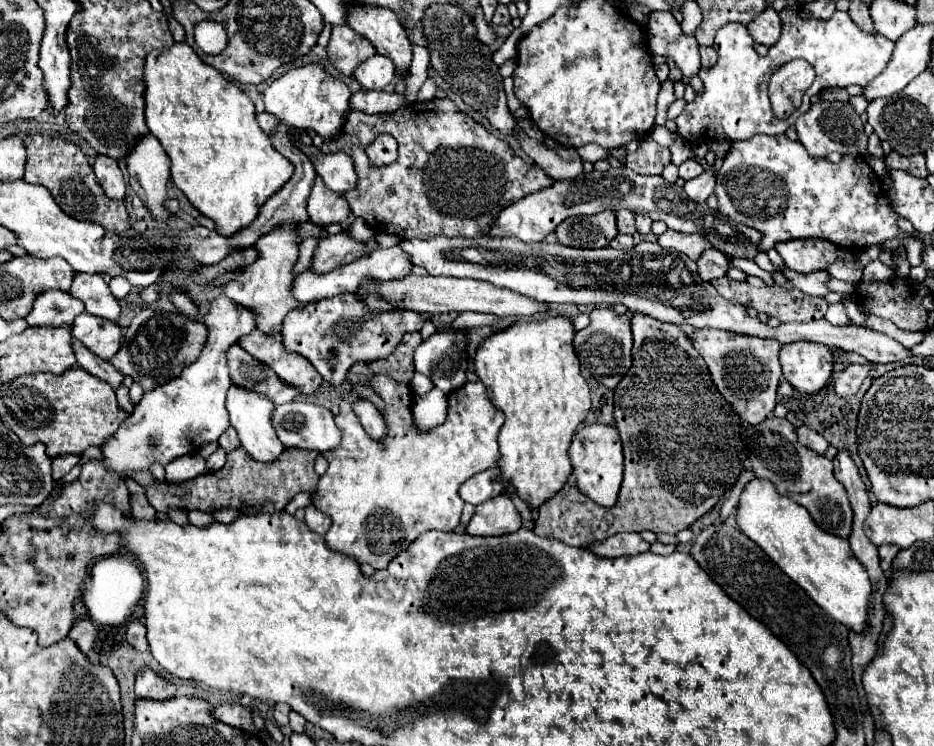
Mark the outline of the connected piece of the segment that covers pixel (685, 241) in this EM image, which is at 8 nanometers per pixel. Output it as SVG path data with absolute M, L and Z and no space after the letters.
M666 230L662 236L658 236L658 244L662 248L674 248L686 254L690 260L698 260L704 250L712 248L708 238L704 238L702 234L682 234L674 230Z

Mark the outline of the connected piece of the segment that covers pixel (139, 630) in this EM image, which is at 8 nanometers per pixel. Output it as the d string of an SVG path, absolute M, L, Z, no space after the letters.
M132 620L128 622L128 630L126 630L126 640L130 642L132 648L144 652L148 650L148 640L146 640L146 626L140 620Z

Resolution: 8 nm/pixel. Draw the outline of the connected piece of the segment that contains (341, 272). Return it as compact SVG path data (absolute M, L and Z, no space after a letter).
M400 246L378 248L372 254L362 256L362 258L358 258L346 266L340 266L340 268L328 272L328 274L312 274L312 270L298 274L298 278L294 280L292 292L300 302L314 302L314 300L322 300L322 298L340 296L340 294L356 294L364 280L378 280L378 282L400 280L400 278L408 276L410 272L412 272L412 260Z

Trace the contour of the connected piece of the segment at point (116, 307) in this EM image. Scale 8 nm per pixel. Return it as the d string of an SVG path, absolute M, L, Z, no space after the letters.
M76 274L70 294L84 302L86 312L98 318L108 318L112 322L120 320L122 308L112 296L108 284L98 274Z

